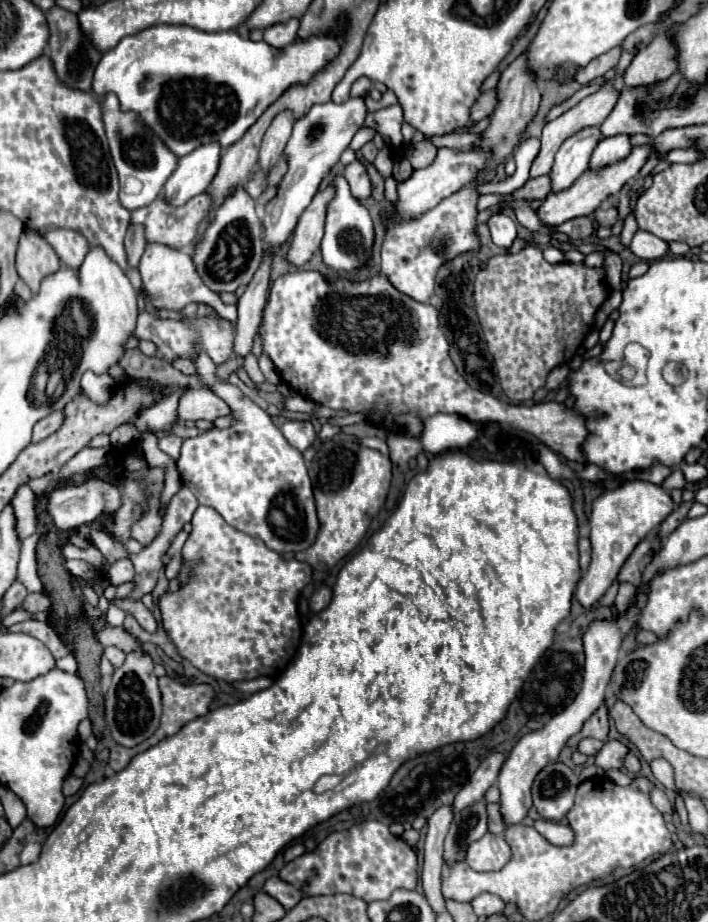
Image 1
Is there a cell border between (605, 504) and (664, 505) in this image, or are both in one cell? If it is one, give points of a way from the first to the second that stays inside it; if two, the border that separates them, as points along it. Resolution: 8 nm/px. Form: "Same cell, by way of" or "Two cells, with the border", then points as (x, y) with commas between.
Same cell, by way of (637, 489), (655, 504)

